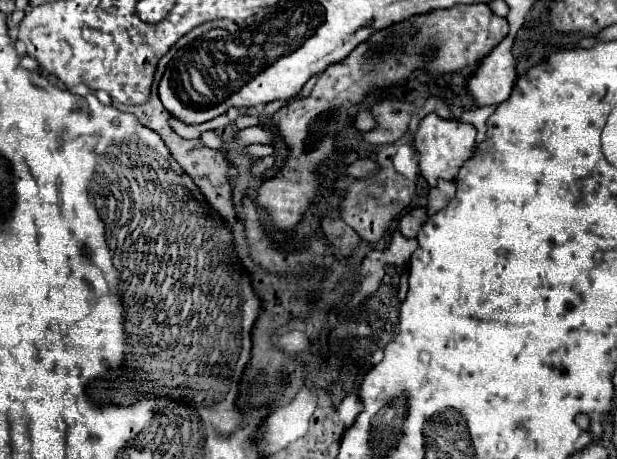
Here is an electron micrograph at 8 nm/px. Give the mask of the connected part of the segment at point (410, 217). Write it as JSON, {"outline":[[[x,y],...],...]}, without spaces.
{"outline":[[[414,209],[414,211],[410,211],[408,215],[404,215],[400,219],[398,229],[404,237],[416,237],[424,221],[426,221],[426,211],[424,209]]]}

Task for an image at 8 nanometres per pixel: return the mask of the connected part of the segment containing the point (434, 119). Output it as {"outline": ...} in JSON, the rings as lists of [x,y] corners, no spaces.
{"outline":[[[436,113],[426,115],[420,125],[418,131],[414,133],[414,149],[420,155],[418,163],[420,163],[420,173],[422,177],[428,181],[428,185],[436,187],[438,179],[446,179],[452,181],[458,175],[458,169],[462,167],[462,163],[466,159],[470,159],[476,151],[476,129],[468,123],[450,123],[446,119],[440,119]]]}

